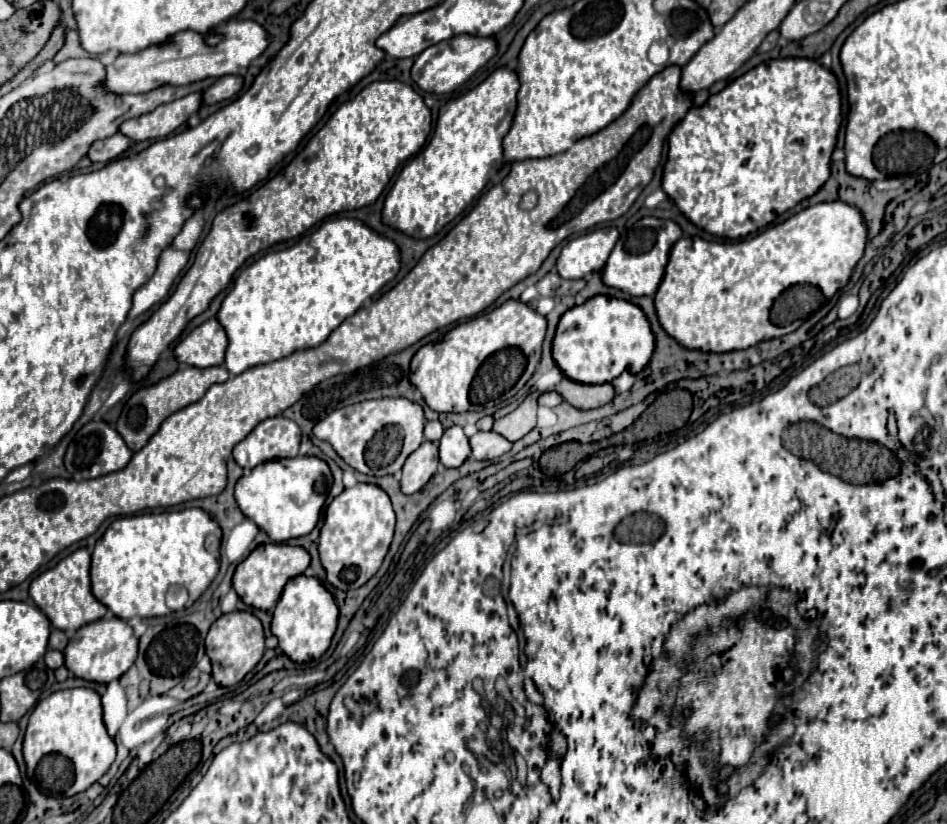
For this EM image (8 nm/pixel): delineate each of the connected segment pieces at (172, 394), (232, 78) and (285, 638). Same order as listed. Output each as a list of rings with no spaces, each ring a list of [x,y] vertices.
[[[220,365],[218,367],[208,367],[208,369],[182,367],[176,373],[172,373],[170,377],[158,381],[156,385],[142,387],[142,389],[134,391],[122,407],[122,413],[120,413],[118,423],[116,423],[116,431],[120,433],[120,437],[124,439],[128,449],[132,449],[132,453],[136,453],[148,443],[148,439],[158,431],[158,427],[162,425],[162,421],[166,417],[170,417],[178,409],[184,409],[190,403],[196,403],[208,391],[210,385],[224,383],[228,377],[230,375],[228,375],[226,367],[220,367]]]
[[[228,75],[228,77],[220,77],[214,85],[210,85],[208,89],[202,91],[204,97],[204,105],[214,105],[220,103],[222,99],[230,99],[232,95],[236,95],[242,87],[242,77],[238,75]]]
[[[298,575],[292,581],[288,581],[272,615],[272,635],[278,639],[278,647],[292,661],[308,663],[320,659],[322,653],[330,647],[336,625],[338,605],[316,577]]]

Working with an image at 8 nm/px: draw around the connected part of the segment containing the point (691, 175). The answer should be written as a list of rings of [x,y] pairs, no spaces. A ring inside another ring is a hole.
[[[792,57],[790,59],[766,61],[766,63],[750,69],[742,77],[734,79],[720,93],[710,95],[708,101],[702,103],[700,107],[692,107],[684,115],[684,119],[672,129],[672,133],[668,137],[668,159],[664,163],[662,189],[676,203],[676,207],[684,213],[684,217],[688,221],[692,221],[696,227],[700,227],[700,229],[704,229],[716,237],[724,237],[724,239],[742,239],[746,235],[752,235],[758,229],[764,229],[766,225],[770,225],[784,211],[798,205],[802,199],[812,197],[820,189],[820,185],[824,185],[824,181],[828,179],[828,173],[830,173],[830,157],[832,157],[836,137],[838,137],[838,129],[842,123],[840,109],[842,109],[842,101],[840,101],[838,81],[832,75],[832,71],[824,69],[820,63],[816,63],[812,59],[792,59]]]

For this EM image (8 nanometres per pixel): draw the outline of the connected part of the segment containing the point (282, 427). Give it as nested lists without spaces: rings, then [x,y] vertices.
[[[286,417],[264,419],[254,431],[234,447],[234,461],[242,469],[254,469],[256,465],[272,459],[296,457],[300,445],[300,427]]]

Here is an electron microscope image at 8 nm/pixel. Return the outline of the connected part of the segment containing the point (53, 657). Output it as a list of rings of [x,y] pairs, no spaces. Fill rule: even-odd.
[[[50,649],[50,651],[46,651],[46,655],[44,655],[44,663],[46,663],[50,669],[58,669],[58,667],[64,665],[64,655],[62,655],[60,651]]]

